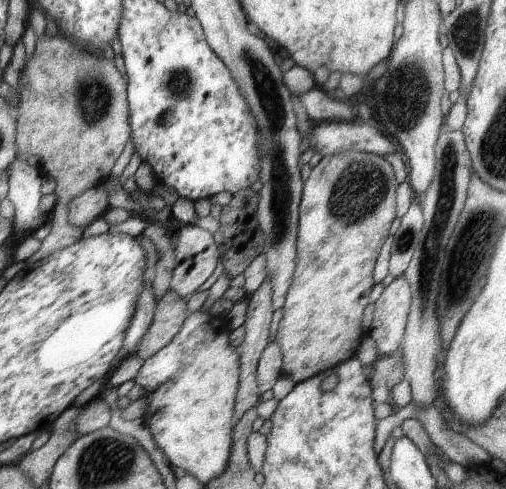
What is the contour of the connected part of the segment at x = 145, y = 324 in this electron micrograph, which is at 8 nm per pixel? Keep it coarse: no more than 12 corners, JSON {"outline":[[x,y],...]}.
{"outline":[[149,279],[138,296],[120,362],[136,354],[152,324],[157,300]]}

